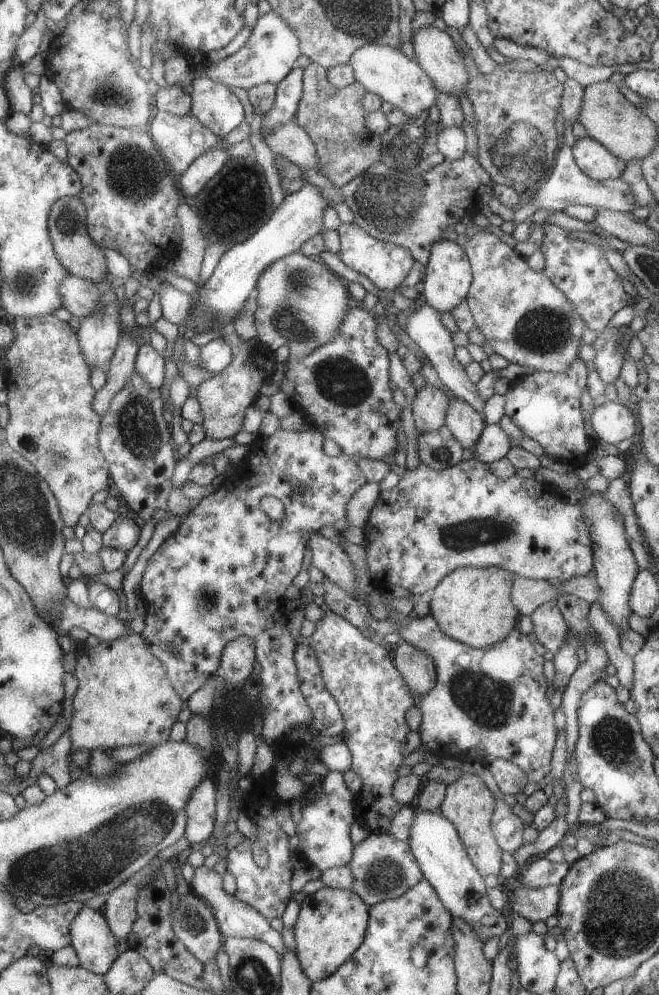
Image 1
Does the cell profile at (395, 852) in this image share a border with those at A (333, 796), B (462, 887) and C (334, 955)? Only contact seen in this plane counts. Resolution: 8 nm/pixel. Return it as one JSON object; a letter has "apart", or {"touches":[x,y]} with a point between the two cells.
{"A":{"touches":[351,855]},"B":{"touches":[415,860]},"C":{"touches":[359,897]}}

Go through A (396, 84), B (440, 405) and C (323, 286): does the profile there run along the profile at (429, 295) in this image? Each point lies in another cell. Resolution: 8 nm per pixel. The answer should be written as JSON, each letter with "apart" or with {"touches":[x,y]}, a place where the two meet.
{"A":"apart","B":"apart","C":"apart"}

